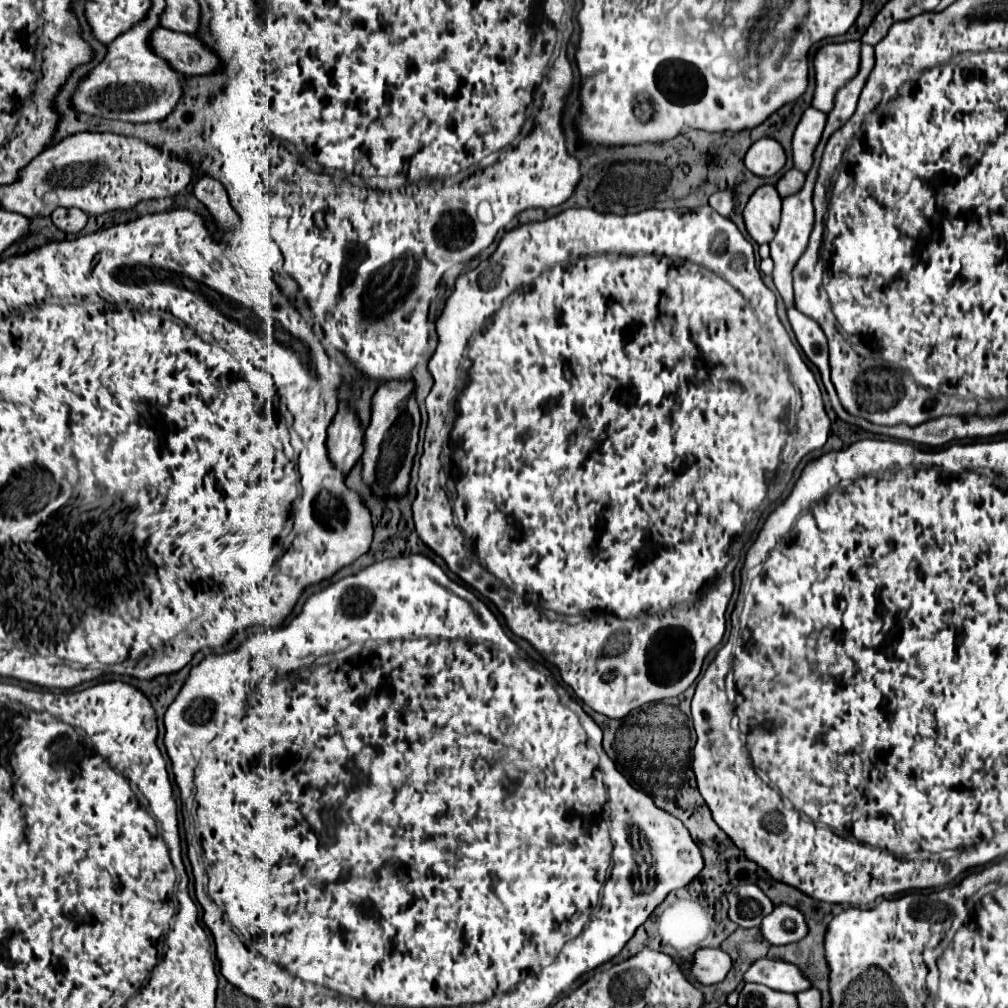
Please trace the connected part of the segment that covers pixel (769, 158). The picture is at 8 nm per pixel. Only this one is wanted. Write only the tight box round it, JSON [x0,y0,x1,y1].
[745,138,785,176]

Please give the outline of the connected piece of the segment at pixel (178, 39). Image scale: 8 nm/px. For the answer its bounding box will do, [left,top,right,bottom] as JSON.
[149,26,219,74]

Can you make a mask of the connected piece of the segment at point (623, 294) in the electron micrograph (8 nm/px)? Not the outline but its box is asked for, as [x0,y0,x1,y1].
[413,206,831,720]

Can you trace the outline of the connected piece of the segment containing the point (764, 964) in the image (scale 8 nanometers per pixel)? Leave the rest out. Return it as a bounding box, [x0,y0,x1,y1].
[743,958,811,992]

